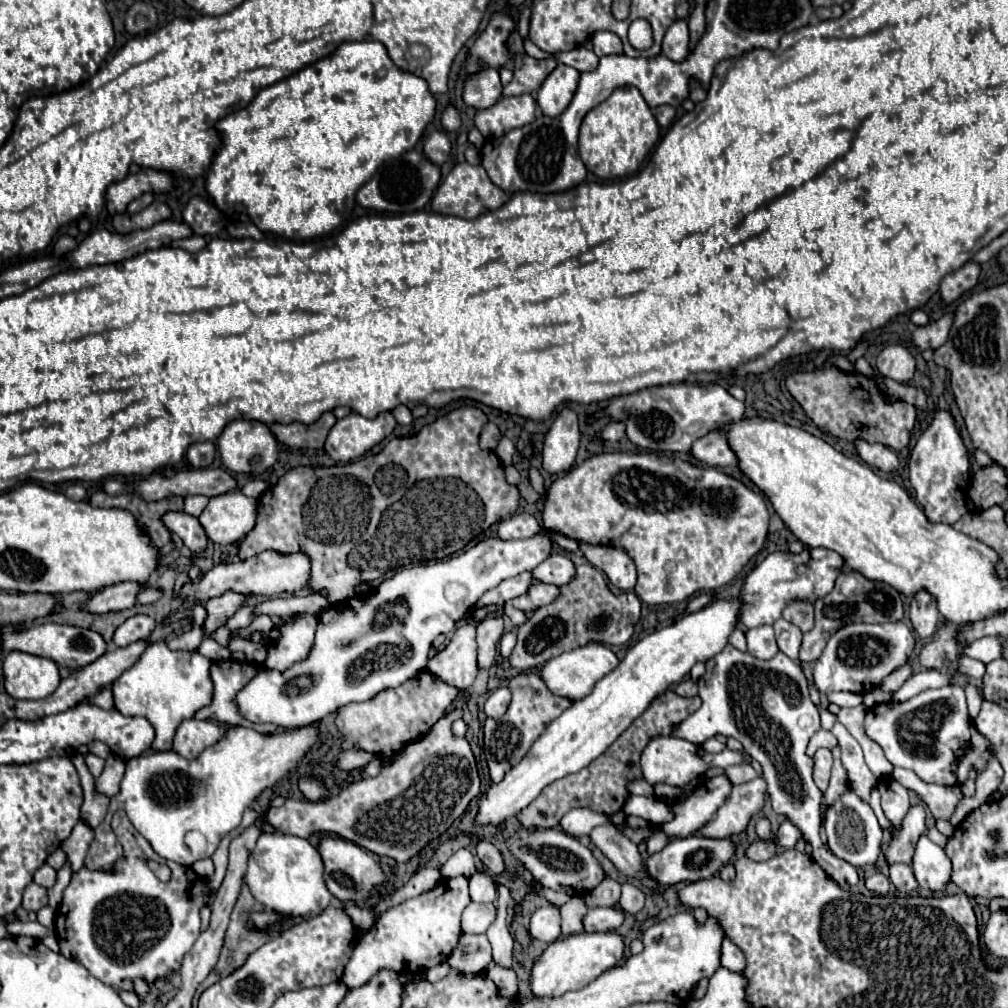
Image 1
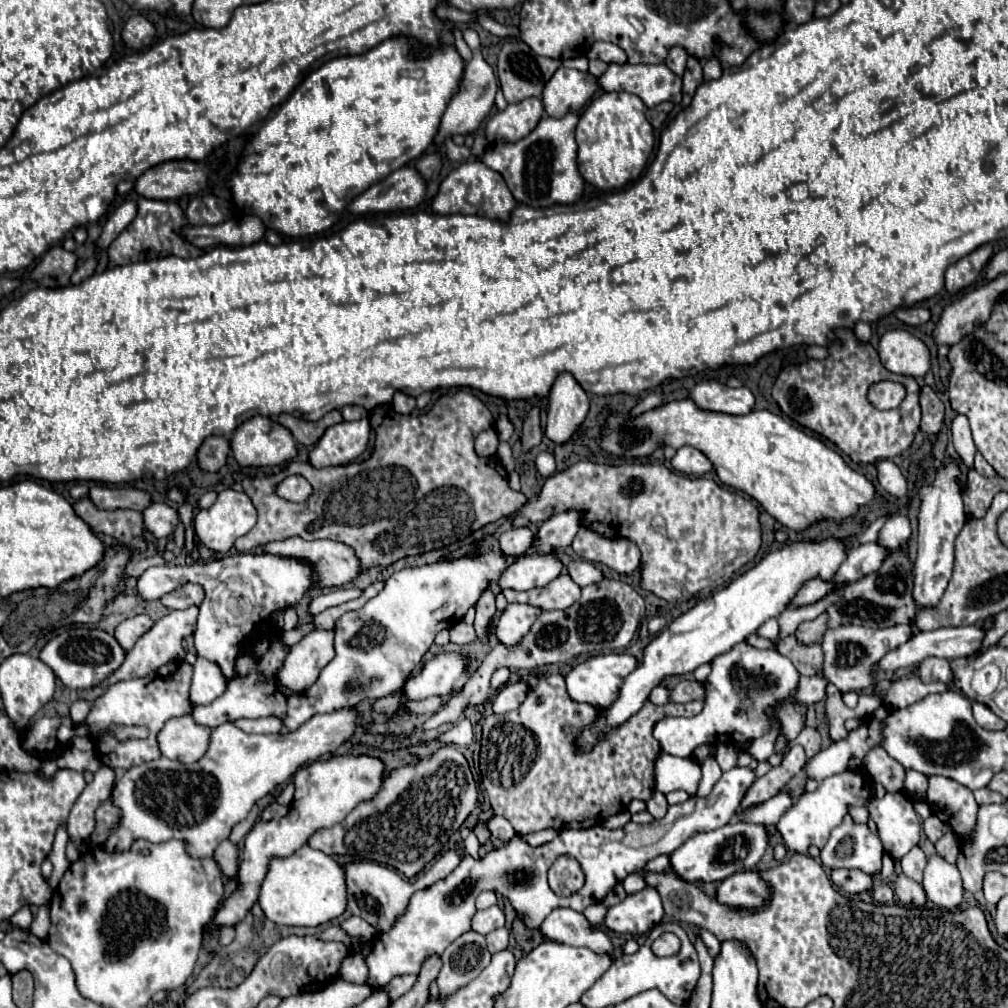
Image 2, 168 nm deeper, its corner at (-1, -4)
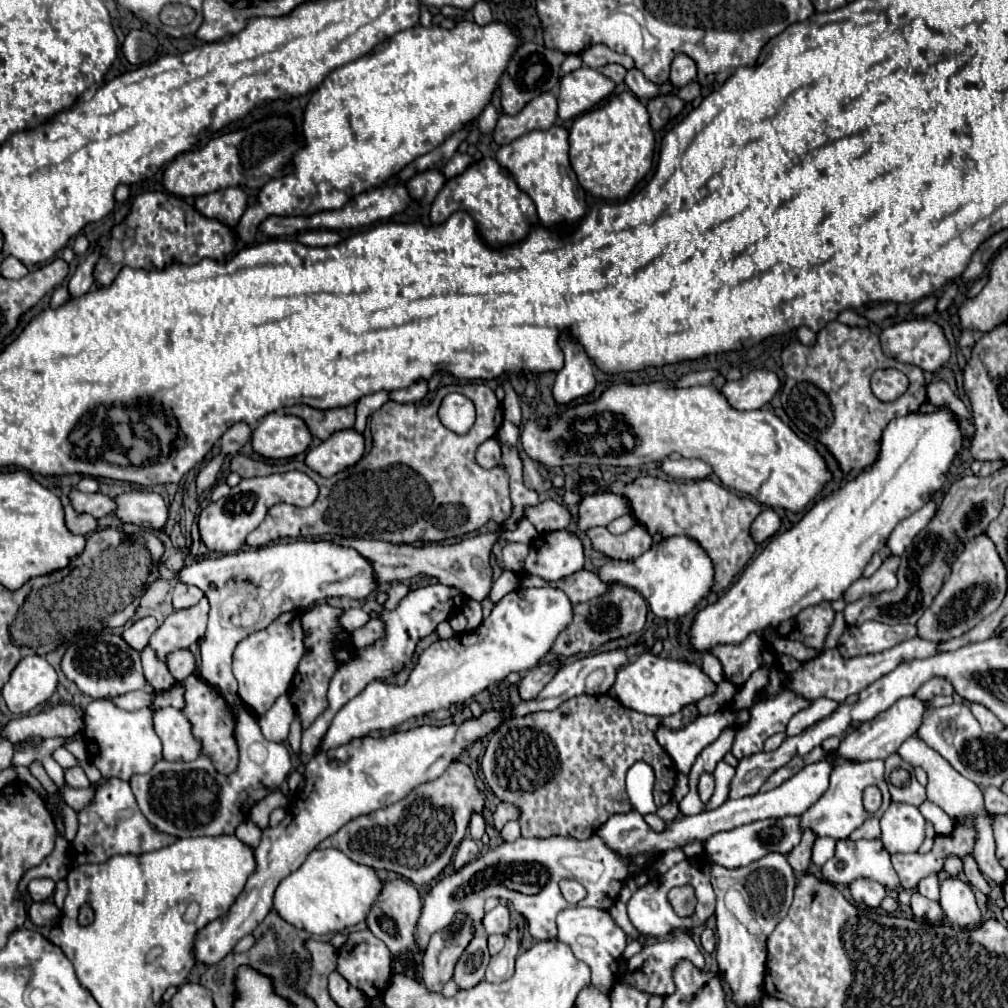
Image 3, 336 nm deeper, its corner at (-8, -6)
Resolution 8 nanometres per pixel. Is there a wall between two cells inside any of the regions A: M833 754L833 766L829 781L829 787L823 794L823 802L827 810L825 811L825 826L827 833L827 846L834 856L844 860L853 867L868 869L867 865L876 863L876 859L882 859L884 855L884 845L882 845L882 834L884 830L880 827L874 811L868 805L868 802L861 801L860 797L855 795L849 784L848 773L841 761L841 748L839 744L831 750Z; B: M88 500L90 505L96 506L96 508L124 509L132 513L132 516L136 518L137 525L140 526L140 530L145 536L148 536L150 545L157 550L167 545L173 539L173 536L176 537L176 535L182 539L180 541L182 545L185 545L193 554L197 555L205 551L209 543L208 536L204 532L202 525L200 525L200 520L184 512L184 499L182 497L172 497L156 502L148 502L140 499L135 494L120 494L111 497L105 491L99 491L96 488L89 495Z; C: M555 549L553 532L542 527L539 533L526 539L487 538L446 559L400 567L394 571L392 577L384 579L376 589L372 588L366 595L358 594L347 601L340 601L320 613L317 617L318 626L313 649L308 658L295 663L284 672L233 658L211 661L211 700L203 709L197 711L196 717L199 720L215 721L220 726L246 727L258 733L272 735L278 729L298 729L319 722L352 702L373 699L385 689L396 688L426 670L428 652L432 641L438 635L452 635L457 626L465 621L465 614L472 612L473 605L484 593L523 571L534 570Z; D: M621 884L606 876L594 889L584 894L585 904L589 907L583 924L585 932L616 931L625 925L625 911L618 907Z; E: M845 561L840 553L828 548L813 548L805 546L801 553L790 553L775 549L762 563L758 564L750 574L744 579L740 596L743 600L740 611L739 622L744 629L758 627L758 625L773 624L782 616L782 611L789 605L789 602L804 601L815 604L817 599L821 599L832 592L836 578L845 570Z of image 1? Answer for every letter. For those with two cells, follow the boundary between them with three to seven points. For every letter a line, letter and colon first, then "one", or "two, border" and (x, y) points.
A: two, border (850, 790), (842, 793), (827, 808)
B: two, border (182, 510), (168, 510), (160, 518), (162, 524), (173, 535)
C: two, border (259, 667), (232, 699), (237, 710), (245, 719), (259, 723), (272, 722), (278, 728)
D: two, border (617, 906), (603, 907), (589, 908)
E: one

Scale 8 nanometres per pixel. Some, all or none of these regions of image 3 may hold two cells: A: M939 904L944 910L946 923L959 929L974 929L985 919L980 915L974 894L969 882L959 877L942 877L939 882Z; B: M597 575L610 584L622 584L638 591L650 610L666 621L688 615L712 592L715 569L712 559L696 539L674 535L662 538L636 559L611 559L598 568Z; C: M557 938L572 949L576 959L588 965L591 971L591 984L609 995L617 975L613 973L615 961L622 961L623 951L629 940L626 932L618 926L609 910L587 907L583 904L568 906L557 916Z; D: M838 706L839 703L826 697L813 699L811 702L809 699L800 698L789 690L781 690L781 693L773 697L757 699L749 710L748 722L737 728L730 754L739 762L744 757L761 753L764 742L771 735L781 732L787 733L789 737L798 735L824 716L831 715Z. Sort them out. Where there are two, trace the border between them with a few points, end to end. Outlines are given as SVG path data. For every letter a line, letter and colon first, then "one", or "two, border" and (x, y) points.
A: one
B: one
C: one
D: two, border (810, 701), (789, 720), (784, 729), (785, 731)

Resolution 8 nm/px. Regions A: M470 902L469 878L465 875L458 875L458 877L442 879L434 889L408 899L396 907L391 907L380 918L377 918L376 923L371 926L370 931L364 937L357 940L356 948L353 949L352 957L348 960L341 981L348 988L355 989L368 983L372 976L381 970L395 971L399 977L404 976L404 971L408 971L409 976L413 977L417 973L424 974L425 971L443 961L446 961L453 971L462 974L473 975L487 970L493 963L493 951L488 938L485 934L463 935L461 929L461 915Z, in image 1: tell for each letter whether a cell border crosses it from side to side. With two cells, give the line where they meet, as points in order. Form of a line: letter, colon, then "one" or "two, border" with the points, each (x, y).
A: two, border (462, 935), (457, 939), (457, 943), (447, 956), (446, 961)

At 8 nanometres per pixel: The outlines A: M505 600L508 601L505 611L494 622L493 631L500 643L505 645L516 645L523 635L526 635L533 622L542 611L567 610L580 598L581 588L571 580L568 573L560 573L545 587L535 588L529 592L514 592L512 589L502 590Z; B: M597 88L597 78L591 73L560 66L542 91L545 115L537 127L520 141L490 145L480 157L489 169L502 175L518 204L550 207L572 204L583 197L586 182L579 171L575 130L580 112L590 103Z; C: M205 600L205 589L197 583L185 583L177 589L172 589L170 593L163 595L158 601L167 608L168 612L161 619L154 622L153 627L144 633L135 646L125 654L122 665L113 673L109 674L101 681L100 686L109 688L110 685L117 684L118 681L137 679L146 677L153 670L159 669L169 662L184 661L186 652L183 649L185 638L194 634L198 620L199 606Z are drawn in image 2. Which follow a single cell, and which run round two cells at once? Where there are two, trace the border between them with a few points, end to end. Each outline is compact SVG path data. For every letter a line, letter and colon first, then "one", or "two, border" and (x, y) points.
A: two, border (508, 604), (510, 602), (531, 604), (542, 610)
B: two, border (579, 112), (569, 111), (560, 117), (545, 115)
C: two, border (198, 608), (192, 605), (182, 609), (168, 610)

